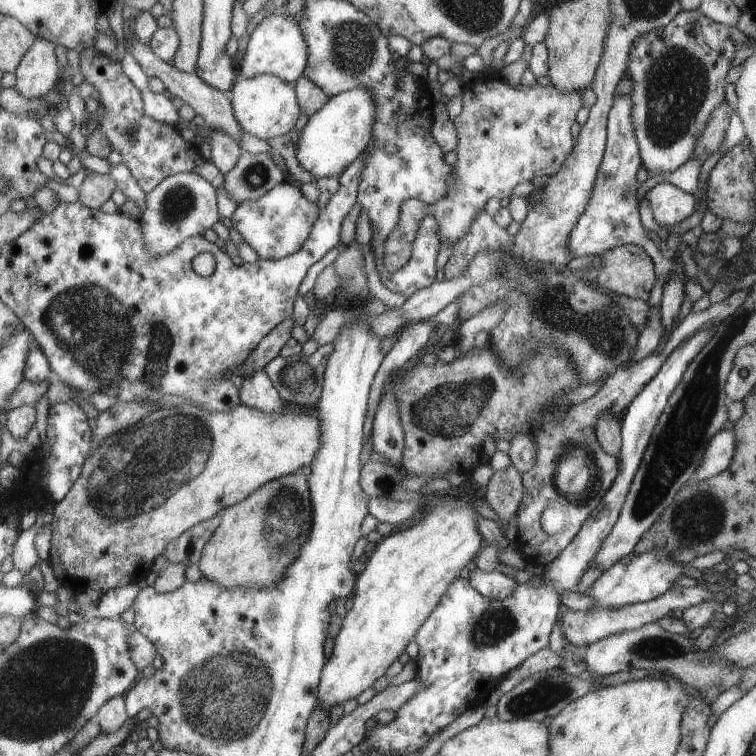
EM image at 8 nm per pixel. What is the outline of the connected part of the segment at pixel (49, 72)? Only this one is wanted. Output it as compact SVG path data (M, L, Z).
M39 37L35 47L20 64L14 87L28 100L43 98L62 84L62 66L56 45L51 40Z

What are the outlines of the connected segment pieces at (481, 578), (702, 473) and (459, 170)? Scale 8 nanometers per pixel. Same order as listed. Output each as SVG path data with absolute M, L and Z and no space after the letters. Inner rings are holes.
M476 569L470 572L469 581L478 592L492 600L504 600L517 588L517 582L502 572Z
M721 429L708 444L703 463L700 464L693 482L704 482L724 472L732 462L734 450L736 450L734 431Z
M498 74L481 75L462 86L463 109L454 120L458 146L456 146L456 186L436 204L431 205L434 215L441 225L438 228L444 242L450 246L462 240L471 231L476 216L484 211L484 204L490 198L510 197L510 192L516 184L526 180L532 181L535 177L553 175L558 172L571 155L574 140L570 128L576 120L576 112L583 107L580 92L560 92L554 86L541 86L538 81L534 86L512 86L507 80L502 80Z

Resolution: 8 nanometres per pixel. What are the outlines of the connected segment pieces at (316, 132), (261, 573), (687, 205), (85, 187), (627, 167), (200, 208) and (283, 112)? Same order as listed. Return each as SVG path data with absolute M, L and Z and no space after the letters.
M352 88L329 98L318 112L309 116L300 131L298 150L295 152L300 166L316 179L342 175L372 141L377 110L375 93L368 88Z
M299 472L271 480L247 499L223 510L220 526L203 548L199 569L224 588L274 588L300 556L311 534L315 503L307 476Z
M666 181L647 191L653 217L658 224L671 227L688 218L696 210L696 198Z
M89 171L80 185L80 200L89 207L100 209L118 190L118 183L111 174Z
M630 94L614 95L613 105L608 115L607 143L594 180L592 196L586 210L574 224L568 240L573 258L598 255L625 244L640 246L640 242L646 240L647 230L640 222L640 212L638 212L640 202L637 198L640 183L636 176L642 164L631 112Z
M193 172L167 176L146 193L146 210L141 215L139 221L142 224L142 238L146 250L150 254L164 256L176 246L180 246L186 238L202 235L219 221L217 188Z
M271 74L241 78L229 94L234 116L241 129L265 141L291 133L296 126L298 116L303 112L295 86L296 83L282 80L279 76Z

